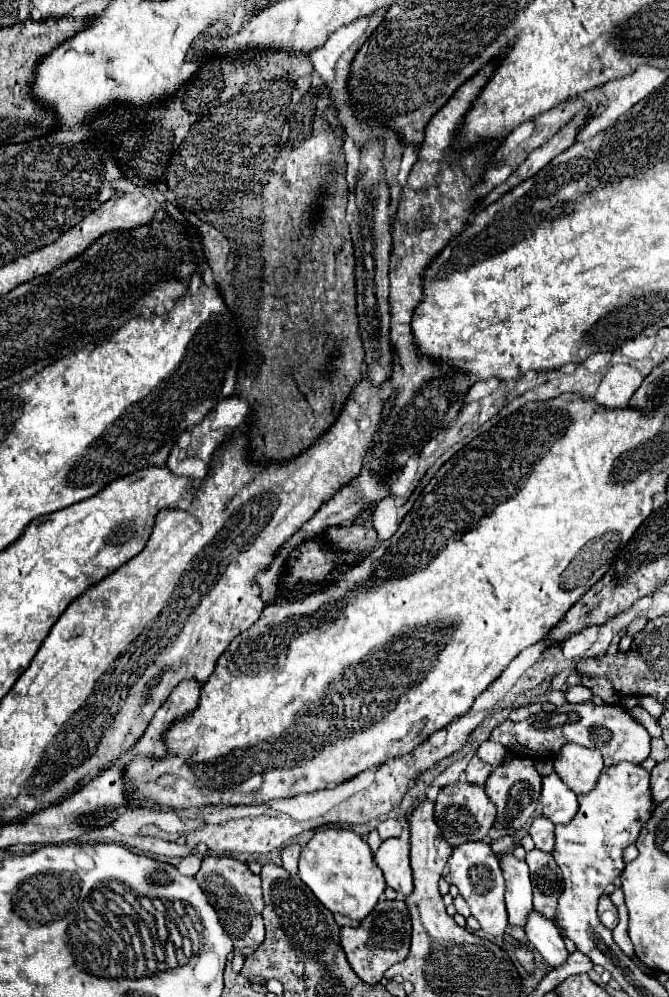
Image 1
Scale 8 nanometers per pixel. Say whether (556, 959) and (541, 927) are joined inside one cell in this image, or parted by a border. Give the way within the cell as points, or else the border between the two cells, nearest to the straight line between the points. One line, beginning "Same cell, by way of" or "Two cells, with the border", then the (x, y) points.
Same cell, by way of (551, 954)

